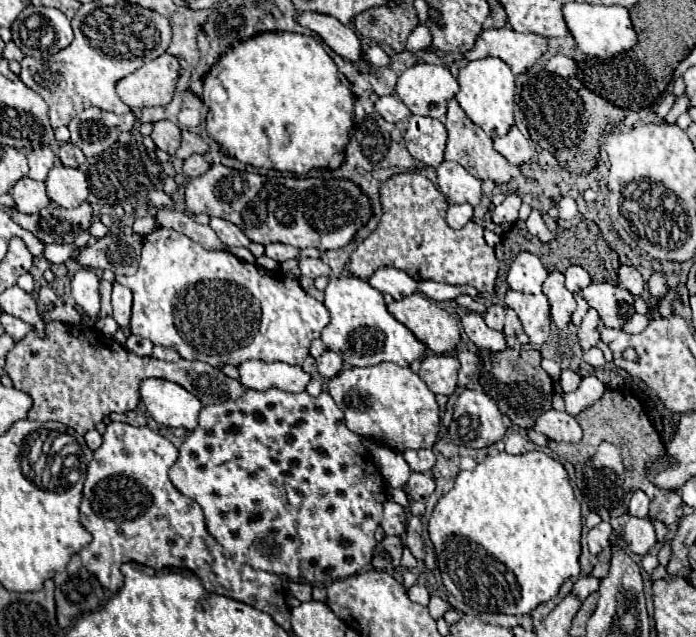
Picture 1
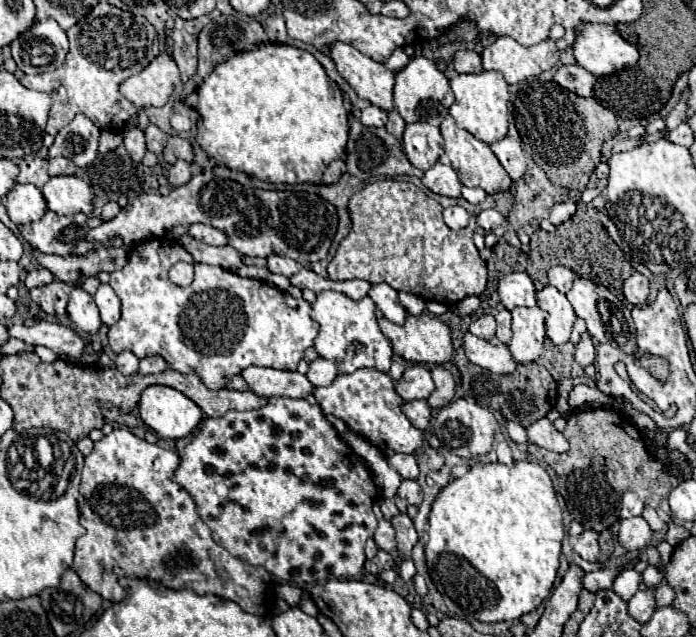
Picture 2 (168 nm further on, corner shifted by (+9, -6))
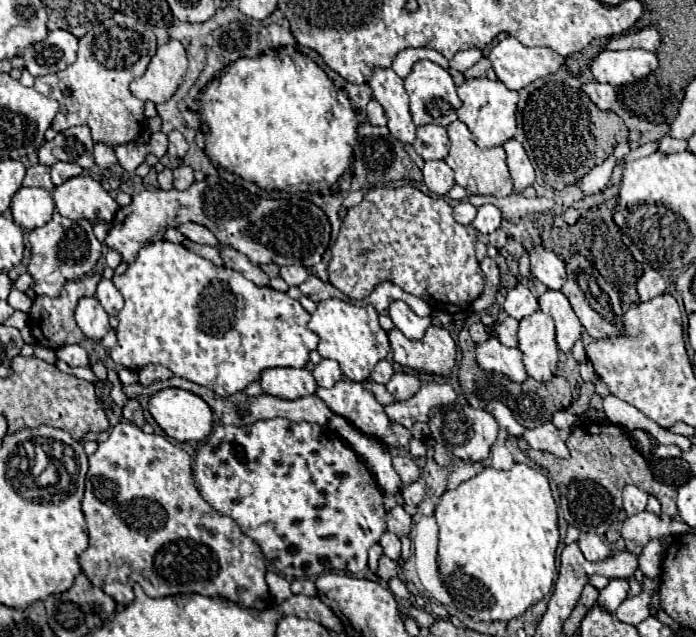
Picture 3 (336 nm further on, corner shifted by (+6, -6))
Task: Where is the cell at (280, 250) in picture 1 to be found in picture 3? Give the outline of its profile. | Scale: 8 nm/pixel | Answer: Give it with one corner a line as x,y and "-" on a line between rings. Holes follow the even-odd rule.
288,265
288,267
280,267
280,277
288,285
300,285
308,277
308,271
302,265

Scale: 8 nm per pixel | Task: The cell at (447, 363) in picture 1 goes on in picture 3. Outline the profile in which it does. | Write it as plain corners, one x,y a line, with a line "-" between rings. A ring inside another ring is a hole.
394,373
394,377
388,381
388,391
394,395
396,401
406,401
410,397
414,397
418,393
418,389
422,387
420,379
414,373

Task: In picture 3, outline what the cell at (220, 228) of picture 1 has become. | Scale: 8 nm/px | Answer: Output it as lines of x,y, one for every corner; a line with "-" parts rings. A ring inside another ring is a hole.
184,223
178,227
190,241
194,243
202,243
202,245
210,245
210,247
218,247
218,239
212,235
212,231
208,231
206,227
198,225
198,223

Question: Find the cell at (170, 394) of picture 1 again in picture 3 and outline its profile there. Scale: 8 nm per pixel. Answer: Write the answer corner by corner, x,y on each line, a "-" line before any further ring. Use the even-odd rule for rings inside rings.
162,389
150,397
148,411
162,431
184,443
202,441
212,431
212,409
198,395
184,389

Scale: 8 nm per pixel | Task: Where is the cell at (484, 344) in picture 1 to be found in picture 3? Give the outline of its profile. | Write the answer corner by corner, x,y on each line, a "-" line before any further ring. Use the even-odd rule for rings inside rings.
490,337
488,341
476,345
476,361
482,369
502,373
518,383
522,383
528,377
522,365
520,349
504,347
496,337

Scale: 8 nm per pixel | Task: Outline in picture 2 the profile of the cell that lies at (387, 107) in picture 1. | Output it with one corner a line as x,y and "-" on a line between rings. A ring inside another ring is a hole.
369,105
367,109
361,111
361,123
365,123
367,127
385,127
385,123
387,123
387,111
379,109
377,105

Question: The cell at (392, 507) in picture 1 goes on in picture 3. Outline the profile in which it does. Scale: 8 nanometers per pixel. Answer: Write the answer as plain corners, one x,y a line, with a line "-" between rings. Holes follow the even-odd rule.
386,531
382,535
380,545
384,549
384,555
388,555
392,561
398,561
400,559
400,539
392,531

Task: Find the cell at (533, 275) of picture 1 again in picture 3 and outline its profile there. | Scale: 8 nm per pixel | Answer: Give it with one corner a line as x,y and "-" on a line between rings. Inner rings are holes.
518,283
516,287
512,287
506,295
506,303
504,303
504,311
514,317
514,319
524,319
528,315
532,315
538,309
538,299
534,297
534,293

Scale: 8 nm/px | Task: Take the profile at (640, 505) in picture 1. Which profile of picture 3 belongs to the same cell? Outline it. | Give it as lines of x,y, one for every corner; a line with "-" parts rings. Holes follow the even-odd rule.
626,485
624,487
624,511
628,515
636,515
646,509
646,499
648,495
640,491
636,485

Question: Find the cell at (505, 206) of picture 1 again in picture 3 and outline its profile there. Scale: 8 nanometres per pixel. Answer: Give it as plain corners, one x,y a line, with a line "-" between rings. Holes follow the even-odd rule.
482,205
478,209
478,215
472,223
480,233
488,235
492,231
496,231
500,225
502,225
502,215
500,215
500,209
494,207
494,205

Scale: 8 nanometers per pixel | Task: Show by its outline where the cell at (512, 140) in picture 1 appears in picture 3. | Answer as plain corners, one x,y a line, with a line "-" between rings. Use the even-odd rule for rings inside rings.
508,139
504,145
506,157
508,157
508,169
514,181
514,191
520,193
524,187
534,183
534,167
522,147
522,143
518,143
516,139

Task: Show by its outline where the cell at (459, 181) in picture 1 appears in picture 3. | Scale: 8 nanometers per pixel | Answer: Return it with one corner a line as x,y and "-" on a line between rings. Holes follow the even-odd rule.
426,161
422,173
426,187
436,195
446,195
454,187
454,171
444,161

